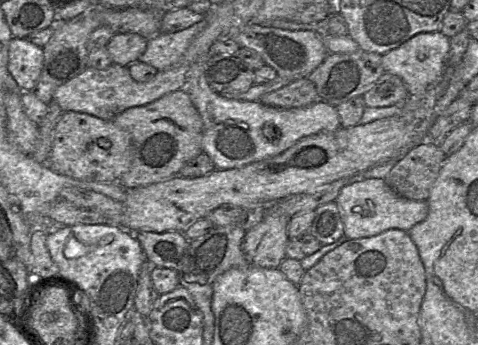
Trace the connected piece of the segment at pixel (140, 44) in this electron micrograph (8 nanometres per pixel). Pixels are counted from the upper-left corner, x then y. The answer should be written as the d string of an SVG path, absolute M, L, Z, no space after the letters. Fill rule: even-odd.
M116 33L106 45L114 64L129 66L139 61L147 47L148 38L136 33Z

